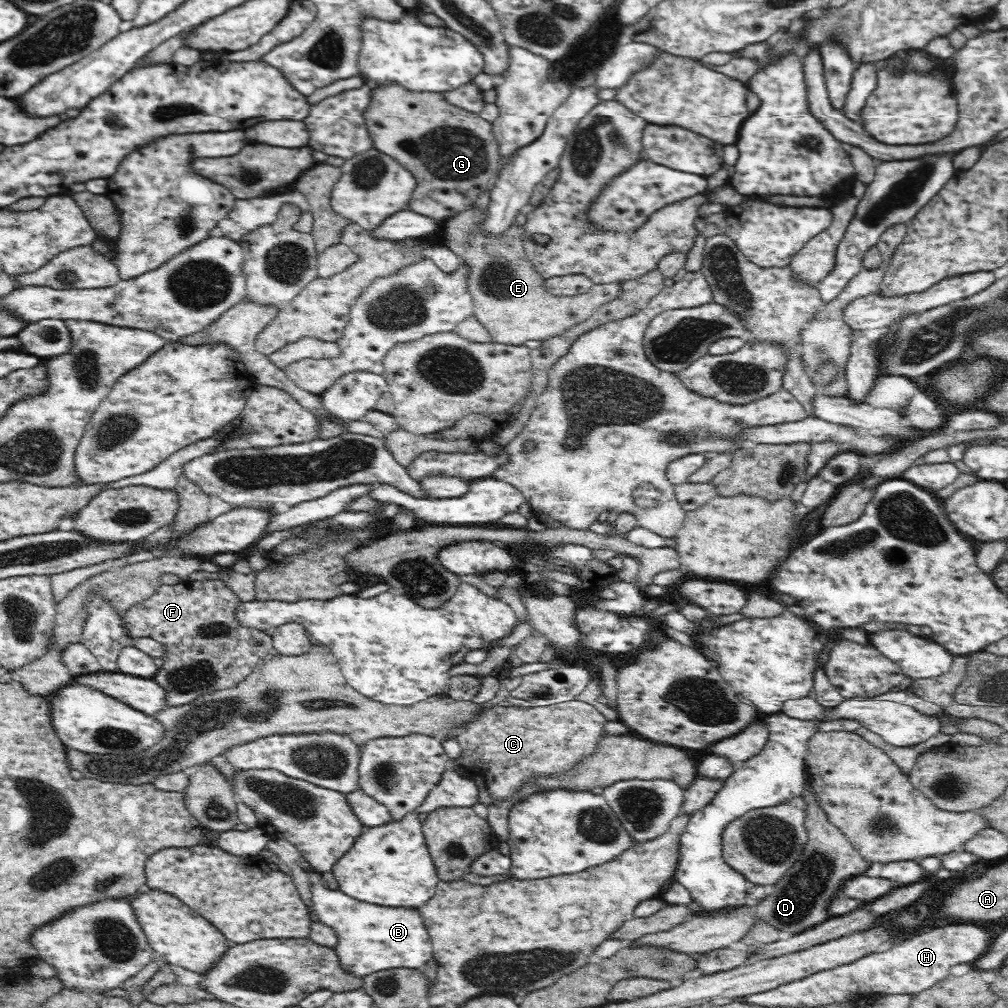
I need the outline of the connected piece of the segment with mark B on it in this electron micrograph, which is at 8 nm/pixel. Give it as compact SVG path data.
M321 874L310 875L311 906L318 921L334 928L338 935L339 963L347 974L356 978L367 974L388 970L390 968L422 969L426 962L433 958L433 948L420 912L414 908L383 907L382 905L365 903L340 889L332 890L320 883Z

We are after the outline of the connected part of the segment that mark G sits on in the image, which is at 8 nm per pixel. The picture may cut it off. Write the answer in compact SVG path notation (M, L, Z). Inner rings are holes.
M393 82L376 85L371 90L370 108L364 117L374 149L396 159L416 178L417 186L409 201L410 208L406 210L418 212L436 222L446 222L472 206L478 196L489 190L496 172L501 169L501 153L492 125L478 114L450 104L442 92L410 92Z

